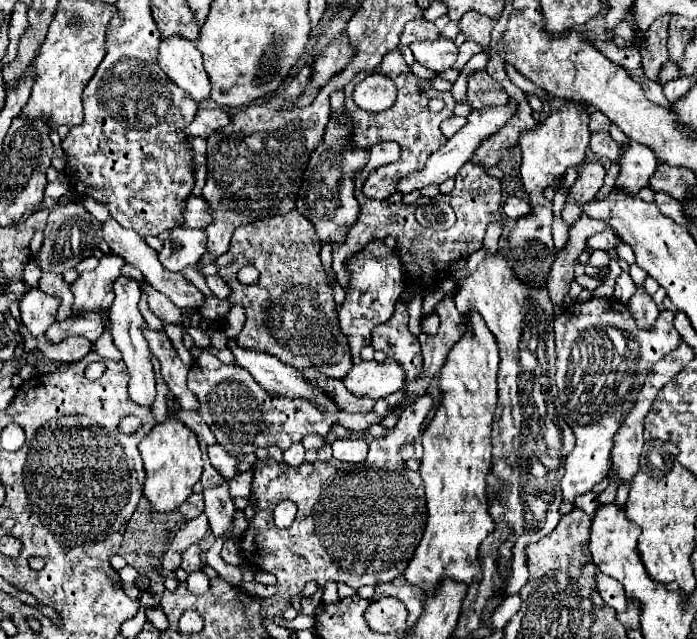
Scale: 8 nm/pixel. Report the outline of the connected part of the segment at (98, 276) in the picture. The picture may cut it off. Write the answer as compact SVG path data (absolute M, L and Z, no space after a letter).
M110 252L100 258L96 270L78 276L78 280L70 286L74 294L74 314L90 312L92 308L110 308L114 300L112 282L120 276L120 268L124 264L126 260L120 254Z

